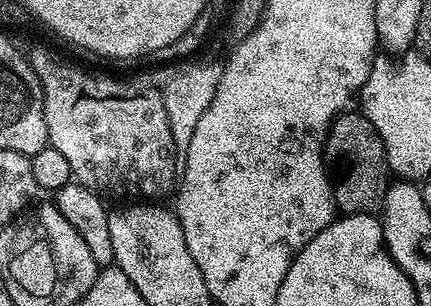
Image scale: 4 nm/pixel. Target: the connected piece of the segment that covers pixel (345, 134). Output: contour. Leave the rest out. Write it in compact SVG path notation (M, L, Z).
M343 110L330 123L324 145L324 159L332 173L334 202L337 211L352 216L369 216L381 213L382 201L388 187L386 151L378 131L361 111Z

